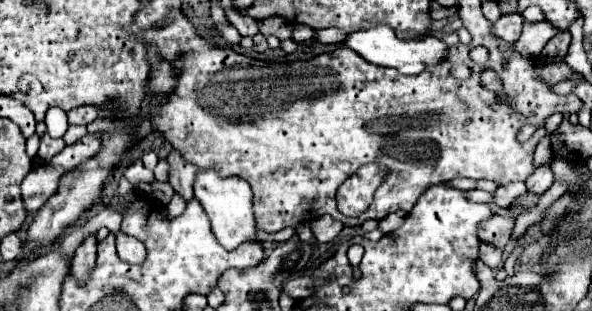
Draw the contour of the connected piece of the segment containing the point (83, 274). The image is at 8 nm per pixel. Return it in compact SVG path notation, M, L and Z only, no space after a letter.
M90 233L88 237L84 237L84 241L74 253L70 275L74 275L78 281L84 281L92 273L94 263L96 263L96 233Z

